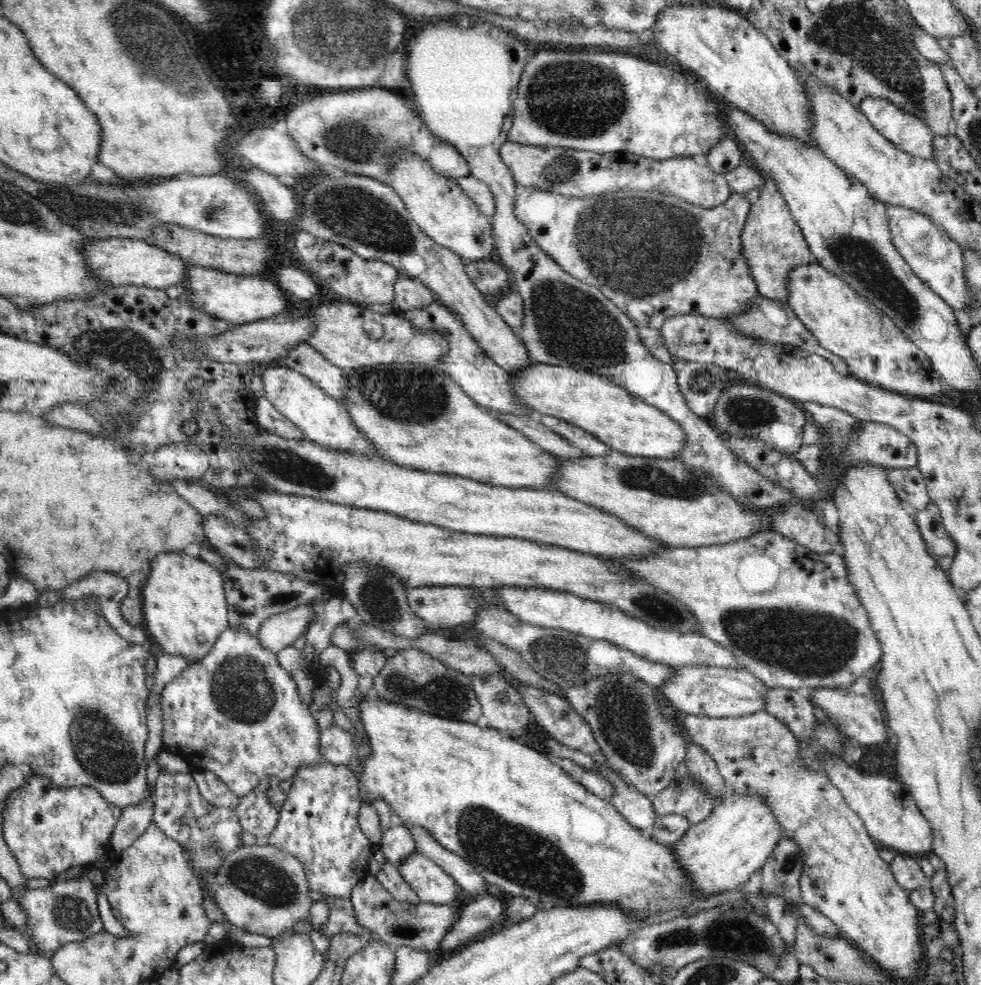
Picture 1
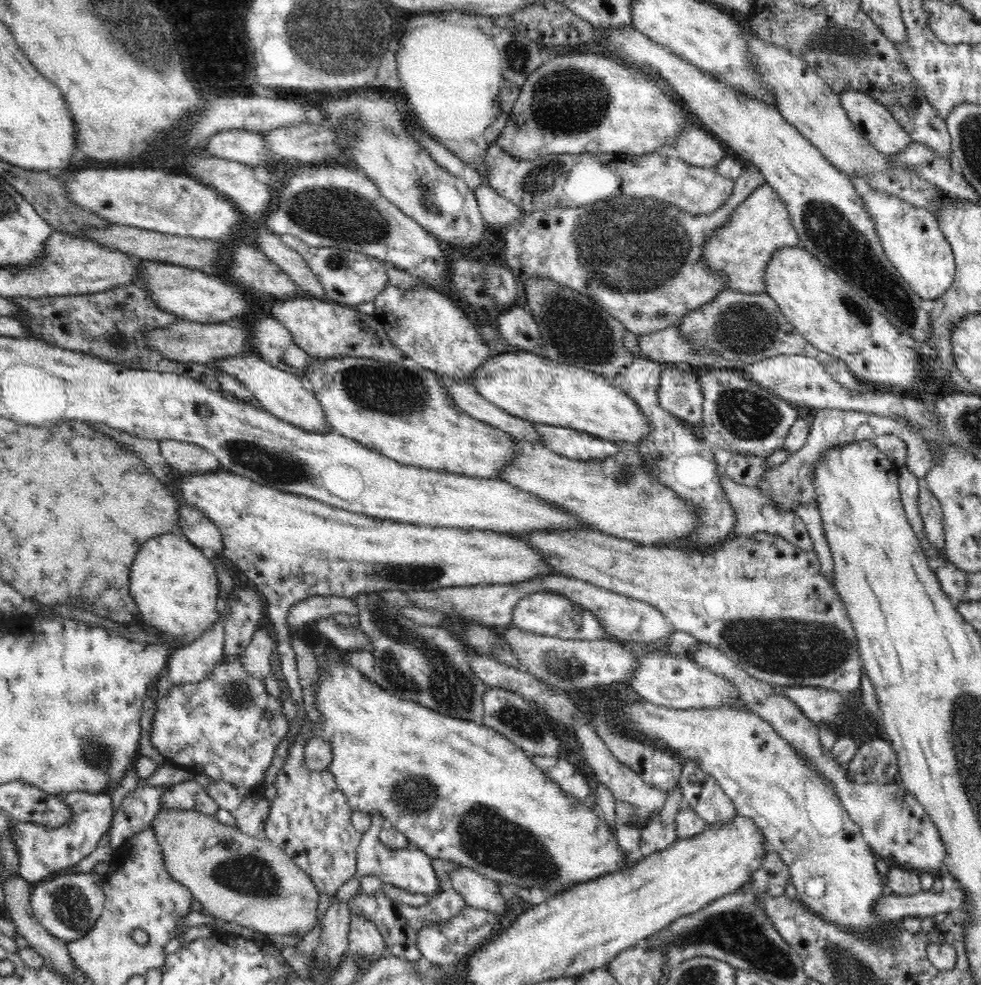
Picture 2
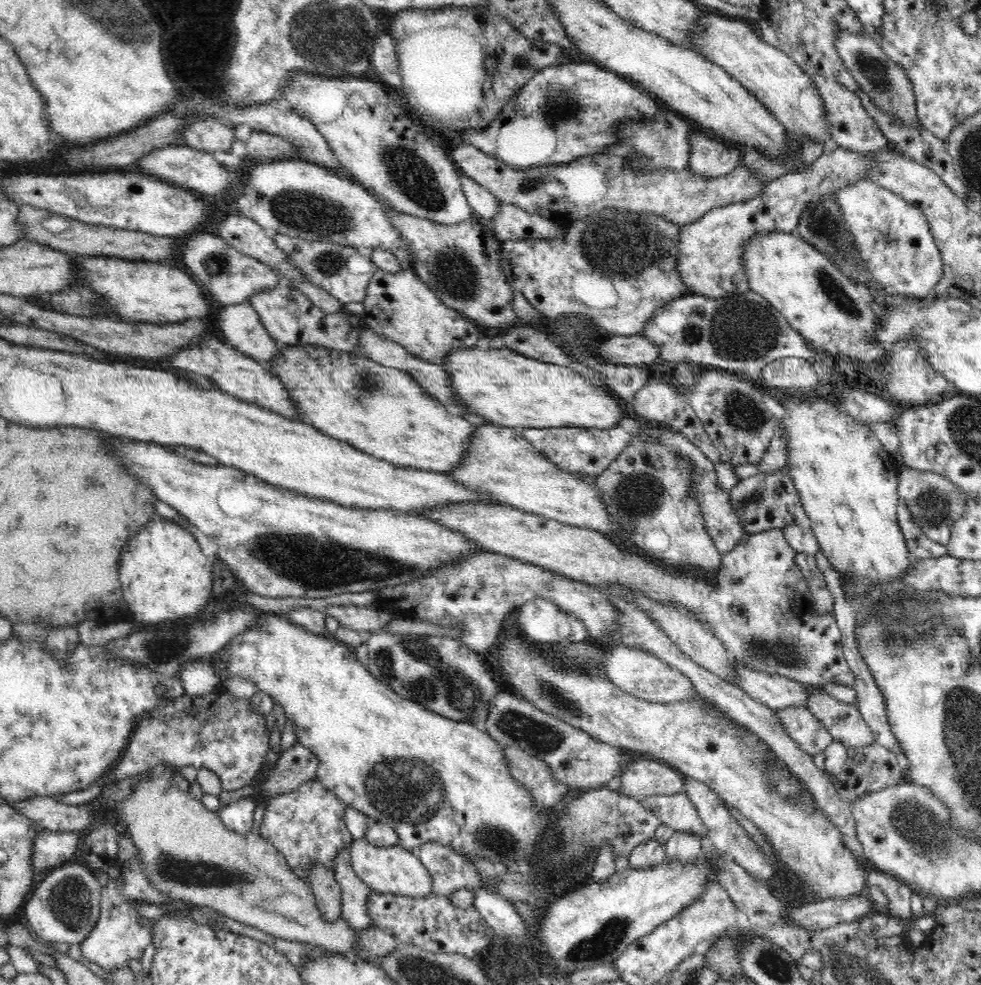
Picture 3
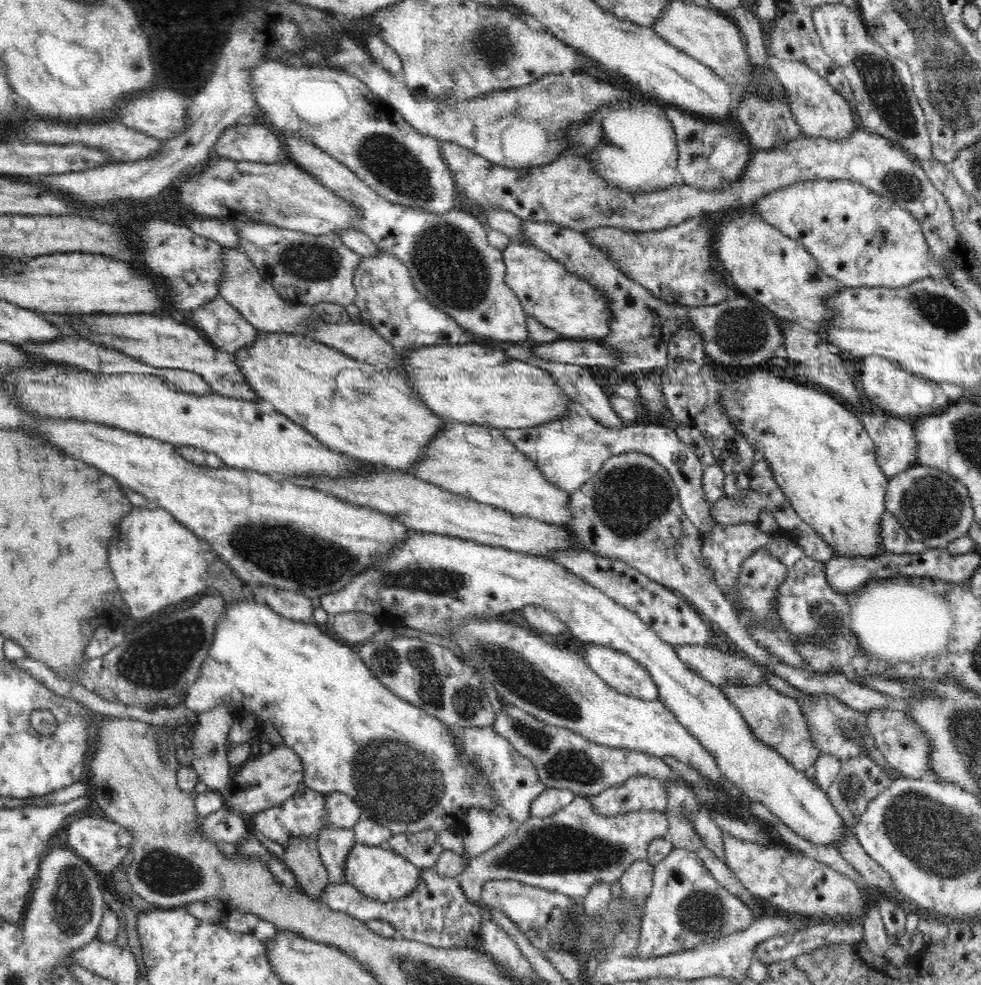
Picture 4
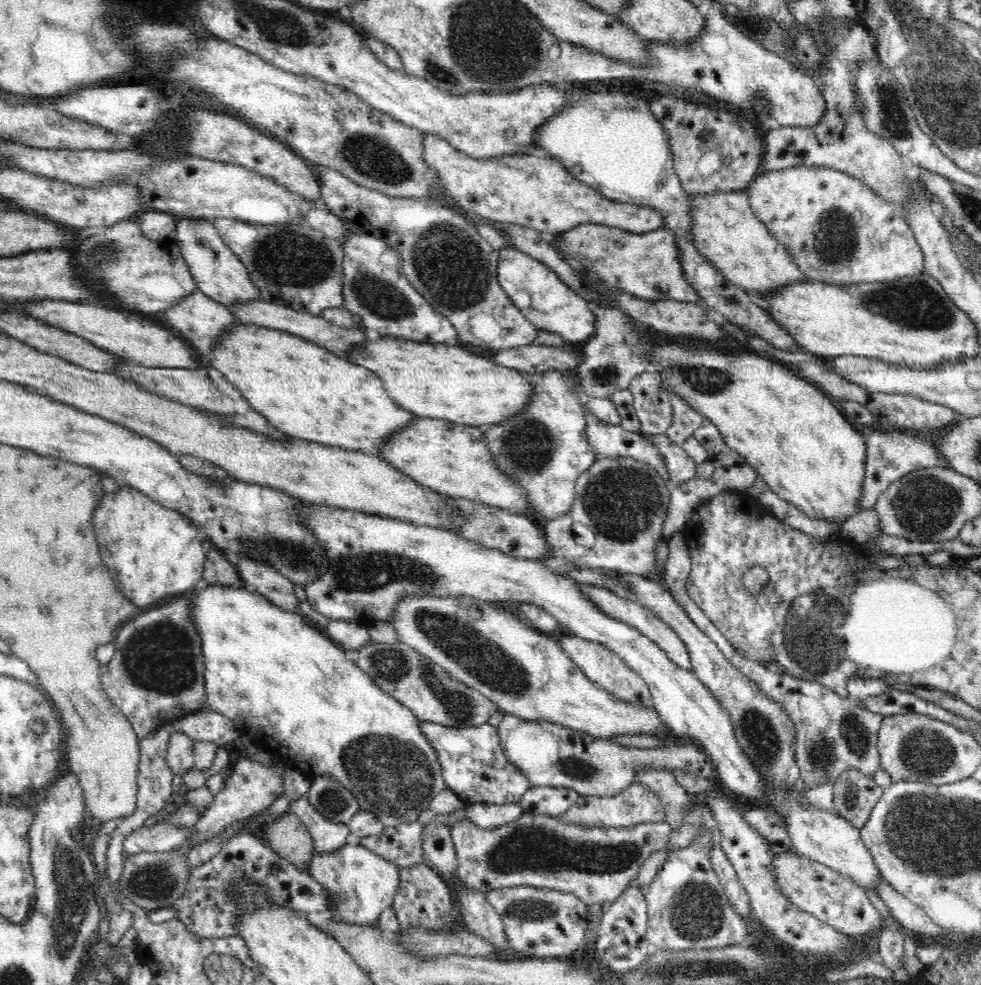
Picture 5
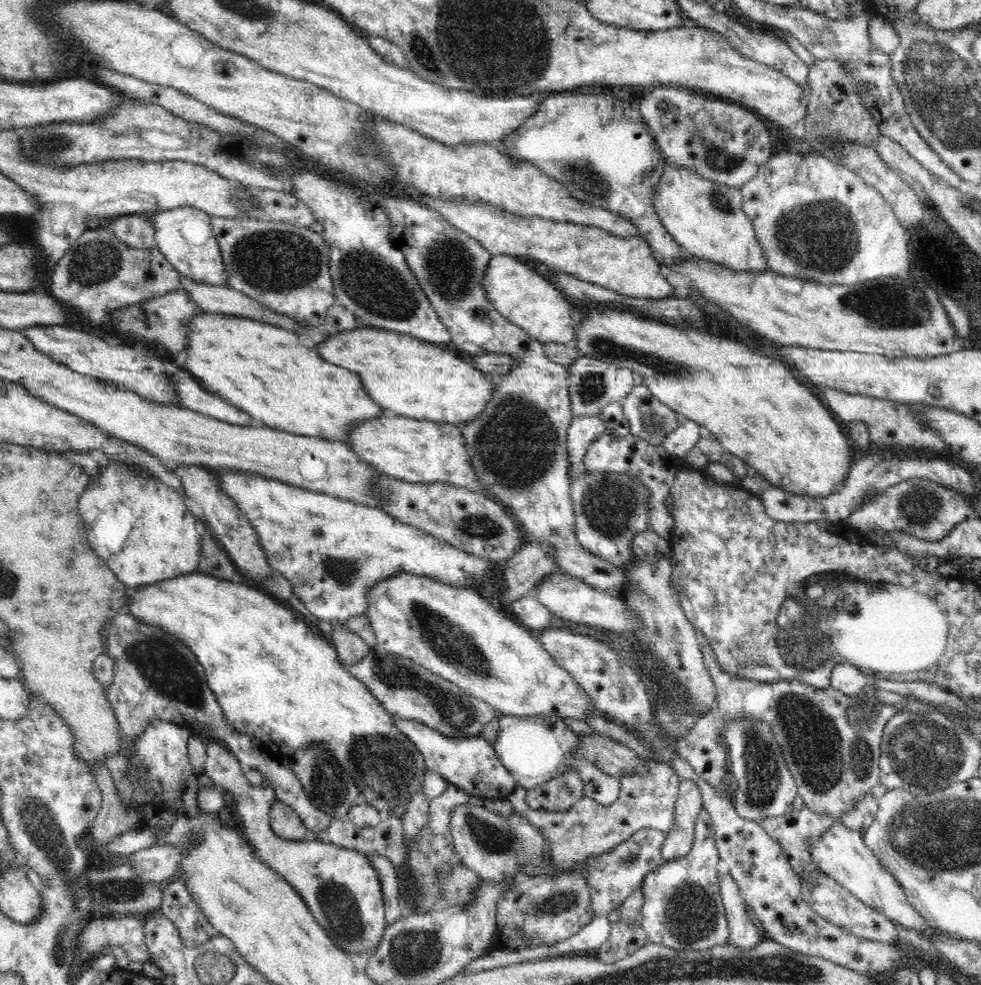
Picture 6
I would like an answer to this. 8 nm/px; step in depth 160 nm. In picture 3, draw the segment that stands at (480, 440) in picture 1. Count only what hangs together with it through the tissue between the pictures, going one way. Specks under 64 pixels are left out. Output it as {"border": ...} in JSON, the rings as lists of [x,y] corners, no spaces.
{"border":[[[310,344],[284,345],[264,367],[284,383],[290,400],[297,406],[297,420],[312,425],[330,438],[347,443],[352,449],[394,466],[449,472],[460,464],[463,454],[470,446],[469,438],[477,429],[477,422],[442,404],[435,396],[426,392],[411,374],[382,366],[359,354],[342,353],[336,349]]]}

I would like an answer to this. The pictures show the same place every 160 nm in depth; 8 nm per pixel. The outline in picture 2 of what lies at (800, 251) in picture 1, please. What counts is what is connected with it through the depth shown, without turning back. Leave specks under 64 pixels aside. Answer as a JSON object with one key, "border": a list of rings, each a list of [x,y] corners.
{"border":[[[768,184],[756,188],[727,221],[716,230],[704,244],[701,260],[712,271],[721,274],[727,282],[727,289],[744,294],[765,292],[764,280],[767,262],[771,254],[780,248],[801,246],[786,204]]]}

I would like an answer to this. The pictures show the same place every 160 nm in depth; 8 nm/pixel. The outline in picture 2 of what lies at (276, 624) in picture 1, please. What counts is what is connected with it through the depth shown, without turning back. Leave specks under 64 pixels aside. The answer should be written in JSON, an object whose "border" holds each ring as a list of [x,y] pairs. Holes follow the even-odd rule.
{"border":[[[312,596],[296,602],[289,610],[286,623],[295,630],[305,628],[319,618],[334,616],[334,614],[349,614],[358,619],[358,607],[353,599],[335,596]],[[265,627],[258,628],[250,645],[241,655],[248,677],[252,675],[256,679],[266,679],[271,670],[270,657],[274,653],[277,653],[274,639]]]}

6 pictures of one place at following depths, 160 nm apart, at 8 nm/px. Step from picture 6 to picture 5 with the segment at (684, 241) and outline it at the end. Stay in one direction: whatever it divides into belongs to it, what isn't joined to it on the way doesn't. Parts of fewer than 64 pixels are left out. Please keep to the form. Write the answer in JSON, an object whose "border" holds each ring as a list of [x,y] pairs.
{"border":[[[745,190],[691,194],[690,209],[690,233],[694,237],[694,247],[730,282],[755,294],[755,299],[758,296],[771,298],[772,291],[788,283],[813,280],[801,273],[786,247],[780,245],[766,225],[755,216]]]}

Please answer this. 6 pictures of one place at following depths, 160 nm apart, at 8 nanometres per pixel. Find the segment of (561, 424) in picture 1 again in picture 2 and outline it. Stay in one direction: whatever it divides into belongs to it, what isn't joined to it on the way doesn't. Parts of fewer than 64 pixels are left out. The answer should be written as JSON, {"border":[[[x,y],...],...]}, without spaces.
{"border":[[[542,423],[535,425],[535,429],[541,436],[543,446],[560,457],[572,460],[606,460],[621,452],[620,444],[584,431]]]}

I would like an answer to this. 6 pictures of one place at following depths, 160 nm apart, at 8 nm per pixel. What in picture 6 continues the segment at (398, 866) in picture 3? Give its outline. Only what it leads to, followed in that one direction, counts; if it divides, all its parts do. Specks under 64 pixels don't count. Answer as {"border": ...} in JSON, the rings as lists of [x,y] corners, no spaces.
{"border":[[[213,740],[205,745],[207,757],[203,772],[231,801],[231,808],[240,816],[253,849],[298,891],[316,923],[324,928],[340,950],[354,958],[360,969],[364,958],[376,952],[388,926],[380,881],[367,855],[318,840],[296,842],[278,837],[269,819],[272,803],[277,799],[274,789],[251,786],[244,775],[245,769],[225,744]]]}

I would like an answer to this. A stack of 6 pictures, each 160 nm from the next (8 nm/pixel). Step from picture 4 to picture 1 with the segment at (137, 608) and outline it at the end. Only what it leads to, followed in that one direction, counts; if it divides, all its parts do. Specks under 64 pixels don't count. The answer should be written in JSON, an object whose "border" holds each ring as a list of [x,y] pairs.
{"border":[[[163,552],[149,562],[149,573],[142,589],[144,629],[151,644],[166,654],[181,655],[189,659],[191,665],[206,657],[218,637],[228,627],[227,598],[222,573],[200,557],[186,553]]]}

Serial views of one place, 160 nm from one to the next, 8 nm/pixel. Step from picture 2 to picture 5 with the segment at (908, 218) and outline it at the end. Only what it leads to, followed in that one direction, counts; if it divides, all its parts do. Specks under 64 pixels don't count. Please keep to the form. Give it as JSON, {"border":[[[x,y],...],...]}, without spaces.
{"border":[[[790,166],[772,170],[757,178],[745,190],[755,216],[786,247],[795,265],[808,278],[829,285],[855,285],[863,282],[886,282],[919,275],[924,255],[899,207],[883,200],[863,180],[820,166]]]}

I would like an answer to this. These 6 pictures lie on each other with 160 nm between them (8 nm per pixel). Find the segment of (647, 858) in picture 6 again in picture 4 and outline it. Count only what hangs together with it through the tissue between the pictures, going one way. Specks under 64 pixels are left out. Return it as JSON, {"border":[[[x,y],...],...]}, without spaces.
{"border":[[[576,795],[574,801],[552,816],[530,817],[519,826],[515,833],[510,833],[505,842],[500,841],[490,850],[470,857],[458,878],[468,901],[481,903],[482,886],[488,880],[516,880],[536,888],[565,894],[581,902],[596,882],[605,882],[610,885],[618,882],[628,867],[632,866],[632,862],[647,858],[647,850],[652,841],[668,835],[669,822],[664,811],[636,810],[636,812],[624,812],[616,816],[598,816],[592,810],[592,798],[594,797]]]}

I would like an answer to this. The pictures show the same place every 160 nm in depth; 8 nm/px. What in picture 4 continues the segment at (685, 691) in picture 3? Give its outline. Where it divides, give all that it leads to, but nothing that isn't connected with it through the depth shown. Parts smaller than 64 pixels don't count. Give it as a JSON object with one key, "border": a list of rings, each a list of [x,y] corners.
{"border":[[[586,643],[584,654],[588,667],[618,693],[642,701],[658,700],[658,687],[648,670],[628,655],[592,643]]]}

